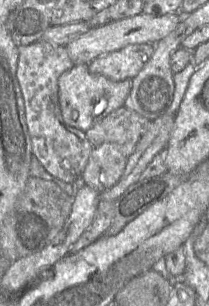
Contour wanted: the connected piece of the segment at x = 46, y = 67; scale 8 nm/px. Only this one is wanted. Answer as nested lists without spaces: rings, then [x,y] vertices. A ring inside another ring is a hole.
[[[43,40],[19,46],[16,78],[24,101],[25,121],[32,144],[32,154],[52,176],[73,183],[85,169],[93,146],[85,132],[67,125],[58,100],[58,78],[74,64],[65,46]]]

